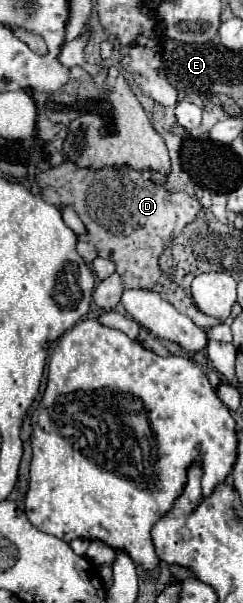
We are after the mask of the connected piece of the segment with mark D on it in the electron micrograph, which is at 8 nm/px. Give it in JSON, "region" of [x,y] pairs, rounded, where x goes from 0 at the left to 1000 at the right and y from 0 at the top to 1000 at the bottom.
{"region":[[[259,267],[251,274],[202,277],[193,287],[152,290],[152,300],[169,307],[169,327],[193,337],[226,343],[309,343],[317,357],[358,376],[358,390],[342,393],[342,400],[374,400],[416,426],[449,426],[481,439],[481,453],[498,456],[514,476],[588,476],[613,483],[646,483],[737,519],[786,526],[794,536],[827,546],[901,536],[827,519],[802,509],[786,489],[753,476],[737,476],[687,453],[671,453],[646,436],[671,410],[704,396],[720,396],[770,370],[811,363],[827,350],[827,337],[811,327],[786,327],[761,317],[704,320],[671,307],[597,297],[580,284],[547,284],[523,274],[440,274],[416,280],[374,280],[317,277],[292,267]]]}

